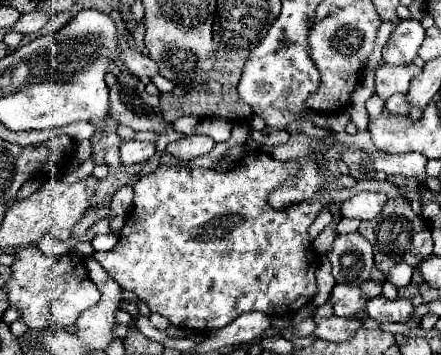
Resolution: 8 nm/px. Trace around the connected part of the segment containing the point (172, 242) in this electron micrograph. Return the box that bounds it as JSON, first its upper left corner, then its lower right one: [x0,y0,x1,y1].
[94,151,326,331]

